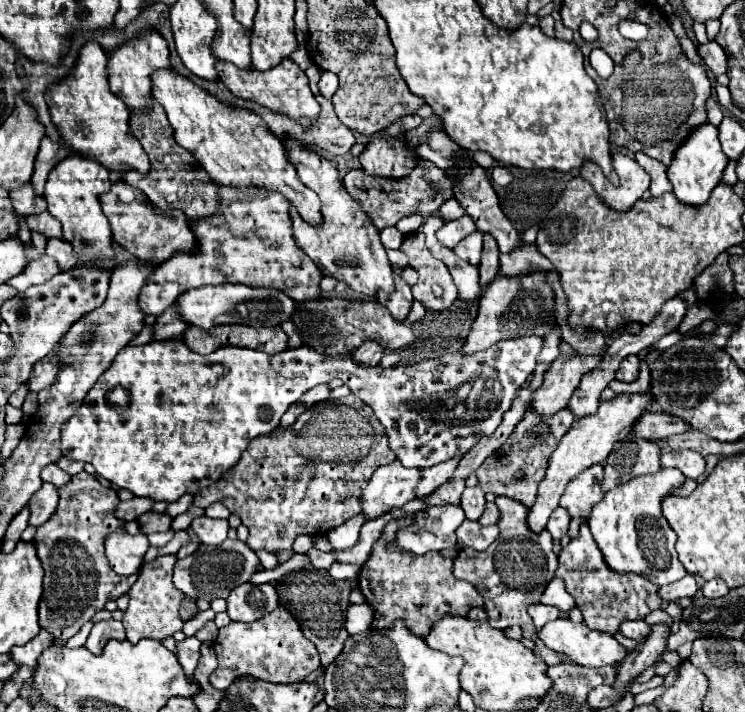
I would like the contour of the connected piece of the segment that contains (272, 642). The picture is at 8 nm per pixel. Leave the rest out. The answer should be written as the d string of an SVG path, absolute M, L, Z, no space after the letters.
M278 607L252 623L232 621L222 627L214 639L214 651L218 657L218 667L210 675L210 683L216 689L228 689L234 679L246 673L272 683L298 683L320 667L316 647L304 637L298 621L286 607Z

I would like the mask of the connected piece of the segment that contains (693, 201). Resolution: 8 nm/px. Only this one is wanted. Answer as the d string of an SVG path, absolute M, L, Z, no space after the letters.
M704 123L702 127L692 129L692 133L684 139L684 143L674 151L672 163L668 167L668 179L674 187L674 195L688 205L702 205L710 191L720 183L722 171L728 163L728 157L722 153L720 141L718 141L718 129L710 123Z

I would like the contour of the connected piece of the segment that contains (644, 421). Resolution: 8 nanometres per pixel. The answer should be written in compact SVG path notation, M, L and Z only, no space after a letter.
M646 411L636 421L632 433L636 437L642 437L642 439L658 441L658 439L668 439L668 437L678 435L678 433L686 433L688 429L690 429L688 423L684 423L680 417L674 417L674 415L668 415L668 413Z

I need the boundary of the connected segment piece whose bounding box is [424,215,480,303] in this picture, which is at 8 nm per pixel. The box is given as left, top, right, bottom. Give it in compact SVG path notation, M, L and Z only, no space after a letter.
M432 215L432 217L426 219L426 223L424 223L426 247L428 247L428 251L430 251L436 259L440 259L440 261L448 267L448 271L450 271L456 287L458 287L458 293L460 293L458 299L460 299L462 303L474 303L474 301L478 299L478 295L480 295L478 267L462 261L452 249L446 249L444 245L440 245L440 243L436 241L436 231L438 231L438 227L442 227L442 225L444 225L444 221L442 221L440 217L436 217L436 215Z

